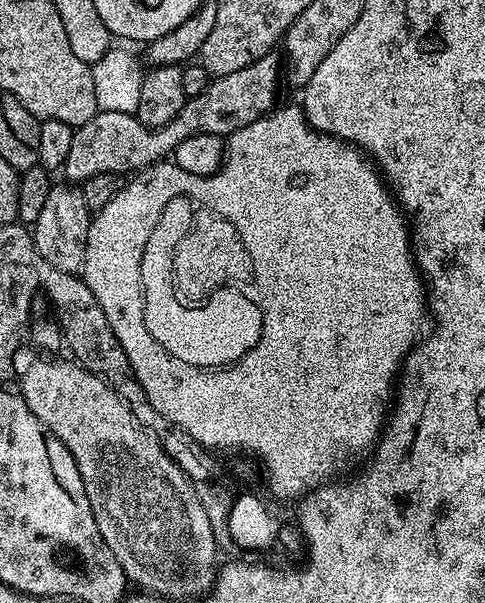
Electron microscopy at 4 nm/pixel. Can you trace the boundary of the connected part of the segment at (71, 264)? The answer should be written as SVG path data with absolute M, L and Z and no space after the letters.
M72 183L53 184L50 196L42 207L42 215L38 215L31 230L32 240L40 252L41 262L45 266L53 265L53 270L64 275L76 275L83 270L86 259L86 239L92 226L93 214L90 212L83 188Z

